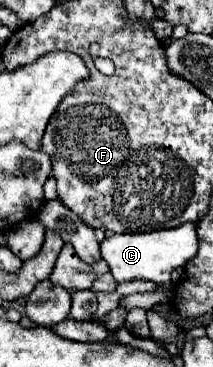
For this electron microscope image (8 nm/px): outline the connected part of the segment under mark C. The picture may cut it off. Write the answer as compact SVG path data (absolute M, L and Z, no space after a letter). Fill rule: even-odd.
M195 224L143 234L113 234L101 242L99 250L117 284L129 282L133 278L151 280L155 284L171 284L171 272L179 266L185 266L185 262L197 254Z

